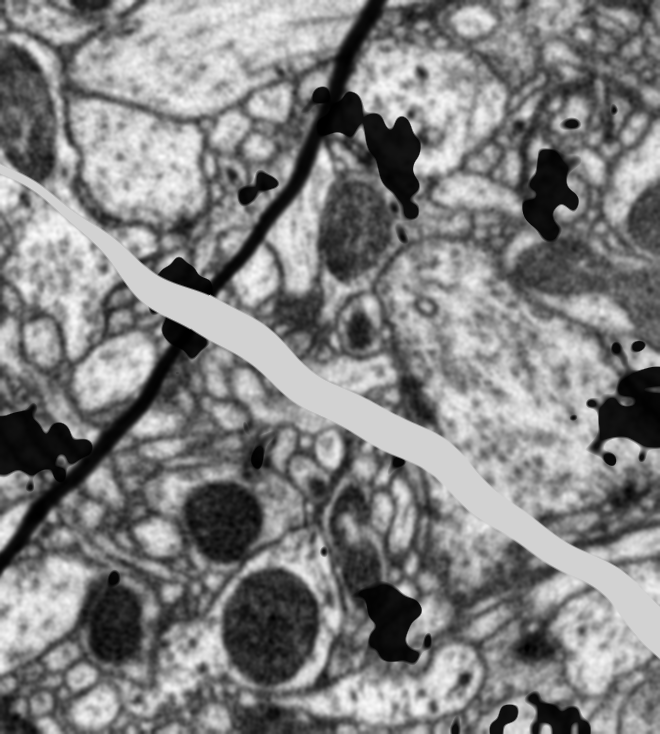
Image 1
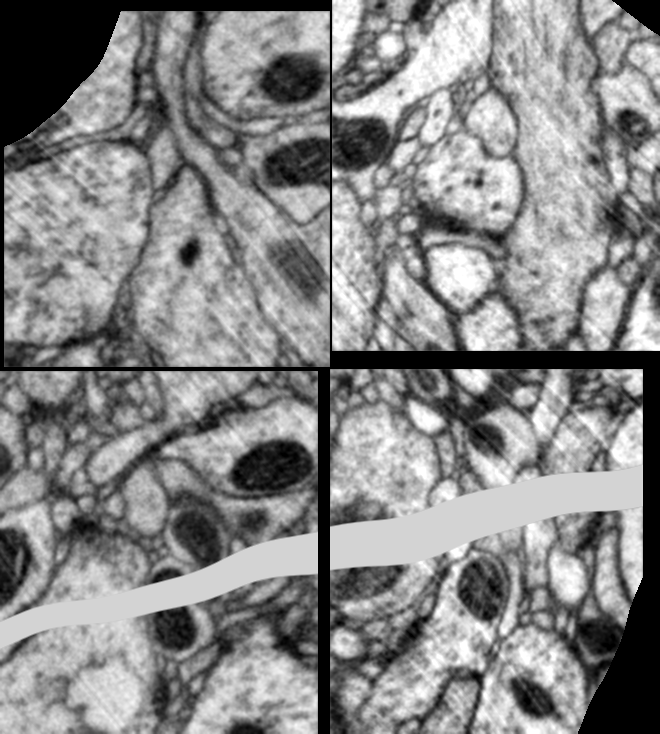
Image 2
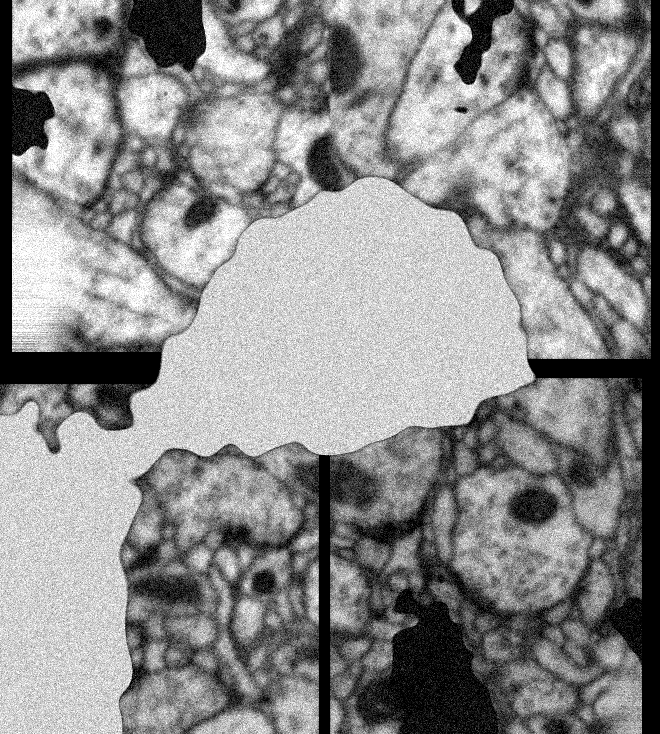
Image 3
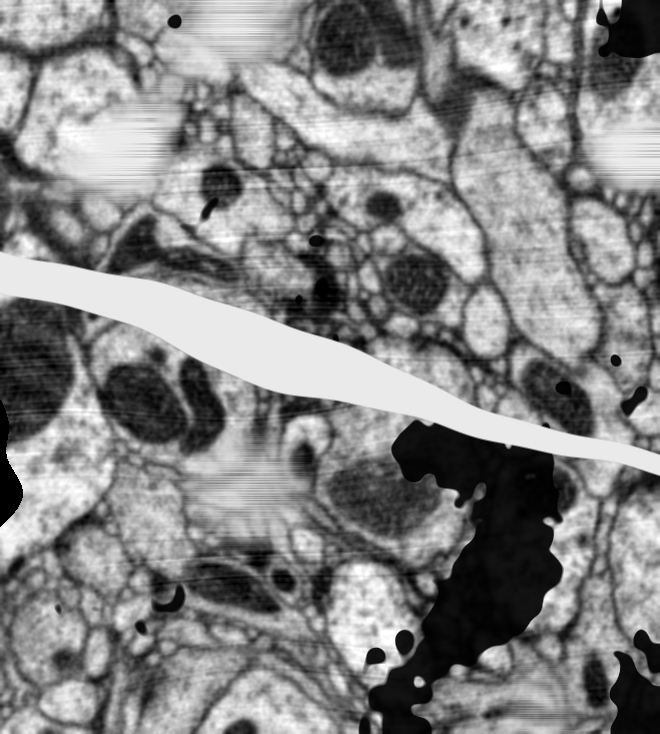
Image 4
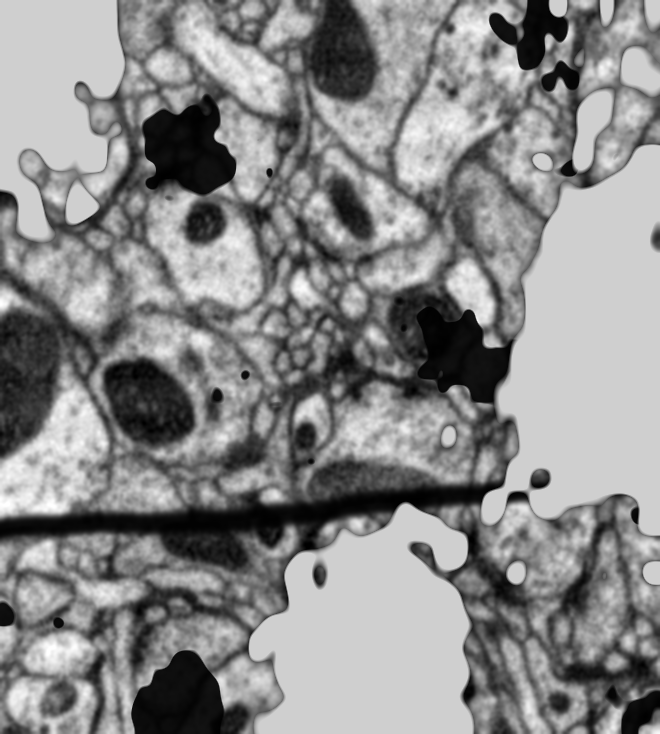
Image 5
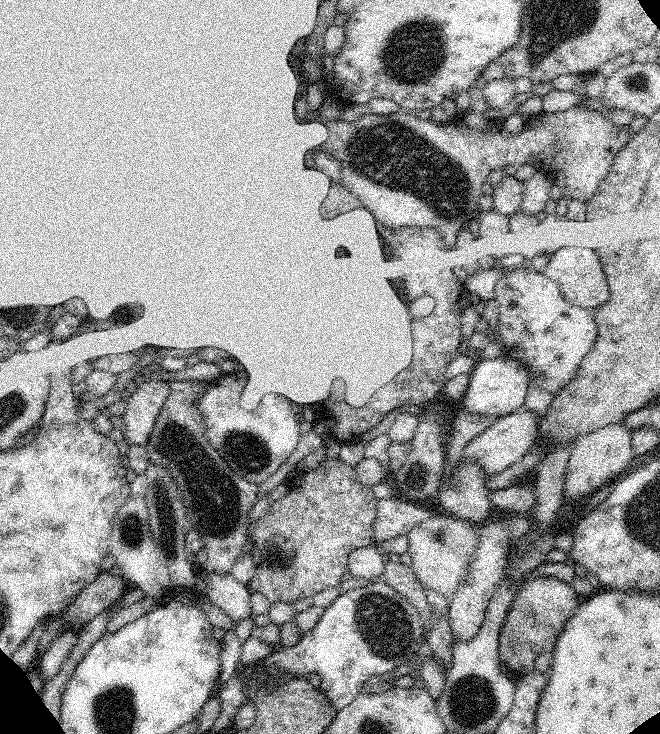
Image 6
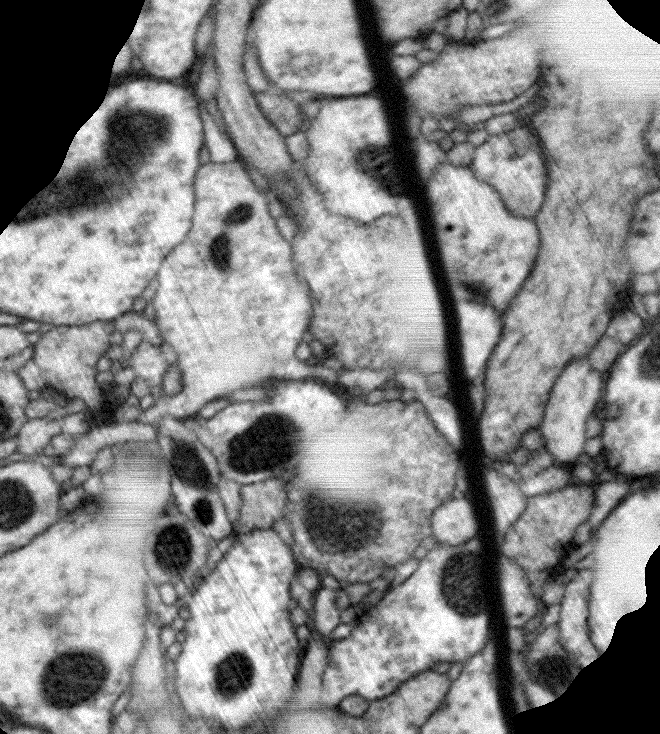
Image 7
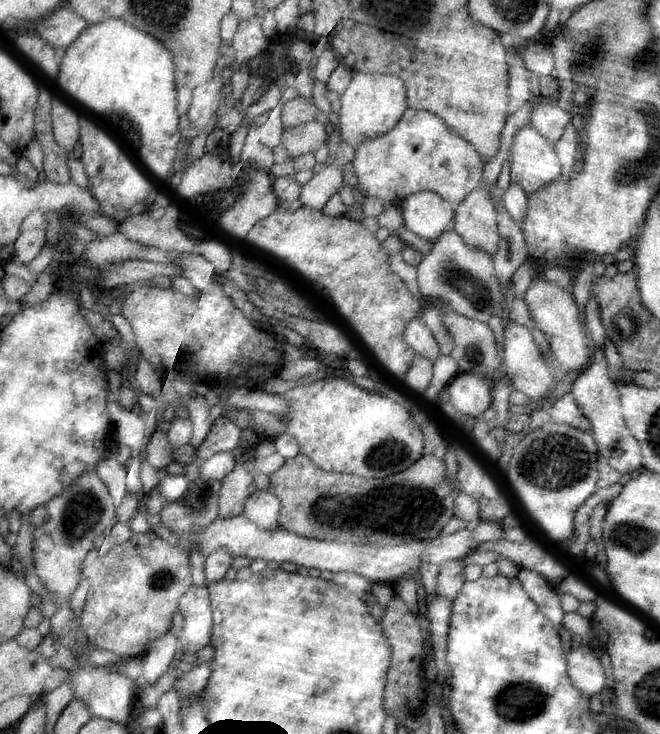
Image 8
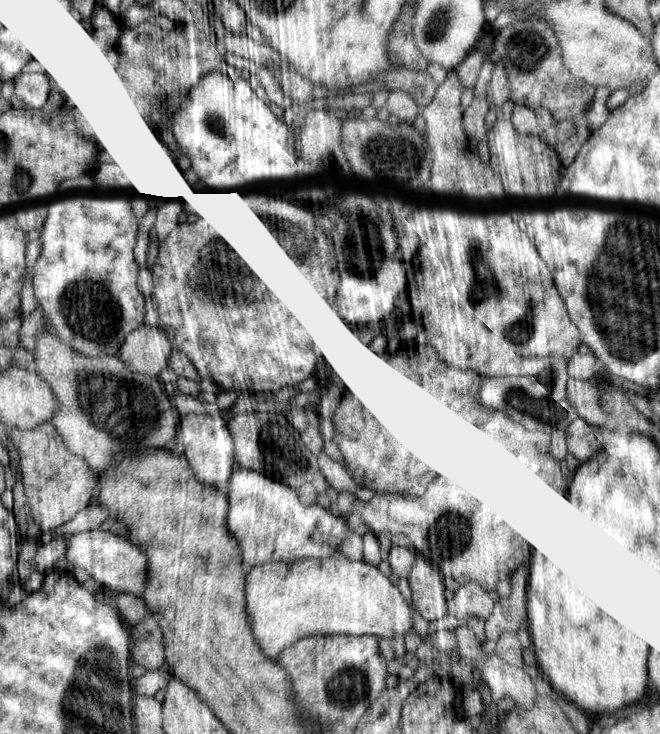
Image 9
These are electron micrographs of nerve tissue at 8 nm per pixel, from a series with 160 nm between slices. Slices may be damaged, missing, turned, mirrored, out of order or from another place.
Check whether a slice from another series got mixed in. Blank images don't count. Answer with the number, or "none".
1

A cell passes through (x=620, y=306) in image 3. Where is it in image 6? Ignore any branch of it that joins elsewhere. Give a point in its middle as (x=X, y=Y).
(x=601, y=454)

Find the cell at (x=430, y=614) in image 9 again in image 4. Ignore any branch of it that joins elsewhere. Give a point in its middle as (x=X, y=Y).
(x=252, y=124)

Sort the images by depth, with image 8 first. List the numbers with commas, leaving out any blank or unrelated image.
8, 6, 2, 7, 9, 4, 5, 3

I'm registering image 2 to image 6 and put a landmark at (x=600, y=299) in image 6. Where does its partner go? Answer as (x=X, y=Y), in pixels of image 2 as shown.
(x=514, y=140)

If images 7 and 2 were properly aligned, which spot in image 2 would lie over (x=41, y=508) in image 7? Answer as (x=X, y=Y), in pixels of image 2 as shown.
(x=36, y=555)

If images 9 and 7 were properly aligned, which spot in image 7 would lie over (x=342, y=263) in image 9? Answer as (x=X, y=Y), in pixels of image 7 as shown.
(x=294, y=431)

